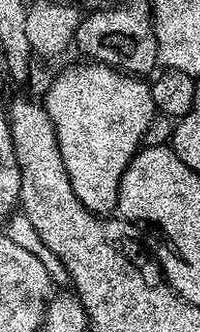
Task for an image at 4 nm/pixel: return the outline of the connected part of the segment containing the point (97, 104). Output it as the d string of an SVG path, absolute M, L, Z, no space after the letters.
M81 62L66 72L61 72L49 84L43 103L49 121L59 142L59 154L63 158L63 166L69 175L71 190L75 190L75 198L87 206L87 210L98 214L113 212L117 207L117 195L123 174L133 161L133 155L142 147L145 135L153 124L155 109L149 84L142 77L131 76L106 64Z

